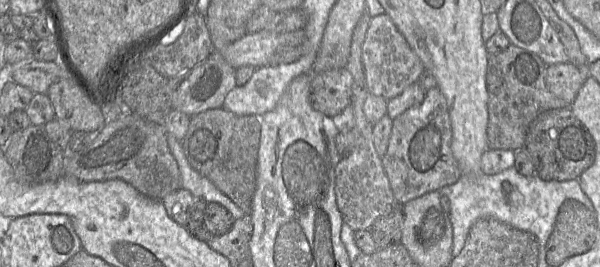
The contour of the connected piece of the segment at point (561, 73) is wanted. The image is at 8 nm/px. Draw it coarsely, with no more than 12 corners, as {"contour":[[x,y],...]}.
{"contour":[[570,62],[547,66],[547,89],[570,107],[584,80]]}

